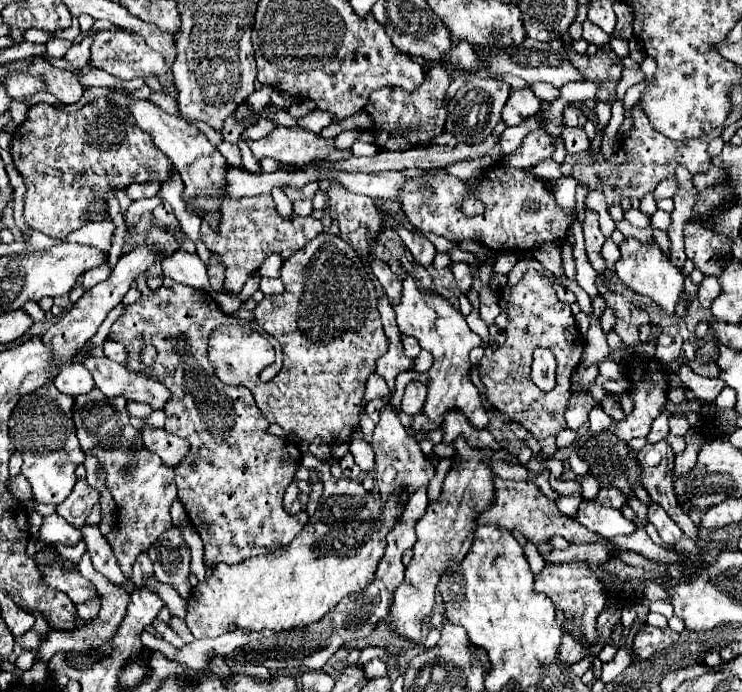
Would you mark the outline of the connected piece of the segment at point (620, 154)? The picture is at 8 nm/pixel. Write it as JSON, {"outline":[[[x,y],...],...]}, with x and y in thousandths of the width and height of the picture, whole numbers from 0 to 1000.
{"outline":[[[856,150],[848,165],[853,173],[853,182],[848,191],[840,194],[837,208],[832,211],[823,231],[813,228],[810,220],[805,220],[802,225],[794,225],[794,217],[788,220],[788,225],[764,223],[761,234],[756,237],[756,251],[772,254],[778,260],[778,266],[791,272],[791,277],[802,277],[802,275],[813,277],[818,301],[837,295],[837,286],[861,286],[864,289],[869,280],[877,280],[891,260],[910,257],[912,240],[926,243],[934,254],[953,251],[953,246],[958,240],[958,228],[953,225],[953,208],[972,194],[972,188],[974,188],[972,182],[964,185],[961,191],[956,191],[953,197],[910,205],[910,202],[896,199],[894,194],[885,194],[877,185],[877,179],[872,179],[872,168],[861,156],[861,150]]]}

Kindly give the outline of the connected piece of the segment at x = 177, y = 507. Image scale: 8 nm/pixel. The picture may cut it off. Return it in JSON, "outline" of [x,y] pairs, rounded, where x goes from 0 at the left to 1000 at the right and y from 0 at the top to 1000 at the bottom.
{"outline":[[[236,723],[233,731],[230,731],[230,749],[233,749],[233,757],[236,760],[241,760],[241,757],[247,757],[247,754],[255,751],[252,749],[252,740],[249,740],[249,734],[247,734],[247,728],[241,723]]]}

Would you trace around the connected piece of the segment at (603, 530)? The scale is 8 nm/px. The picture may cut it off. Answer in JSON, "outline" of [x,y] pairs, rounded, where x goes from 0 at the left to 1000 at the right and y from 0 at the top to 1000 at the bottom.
{"outline":[[[783,725],[775,751],[815,777],[829,777],[829,775],[842,775],[856,769],[856,757],[845,751],[834,737],[815,734],[802,725]]]}

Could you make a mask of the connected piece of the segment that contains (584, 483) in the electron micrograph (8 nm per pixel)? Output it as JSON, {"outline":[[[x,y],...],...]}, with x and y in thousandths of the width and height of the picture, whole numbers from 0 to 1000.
{"outline":[[[791,685],[791,688],[783,694],[783,717],[799,723],[799,720],[805,717],[805,711],[807,711],[807,699],[805,699],[805,694],[802,694],[799,688]]]}

